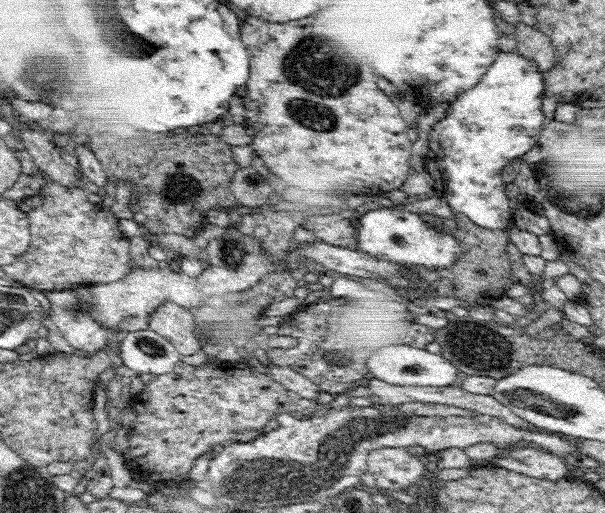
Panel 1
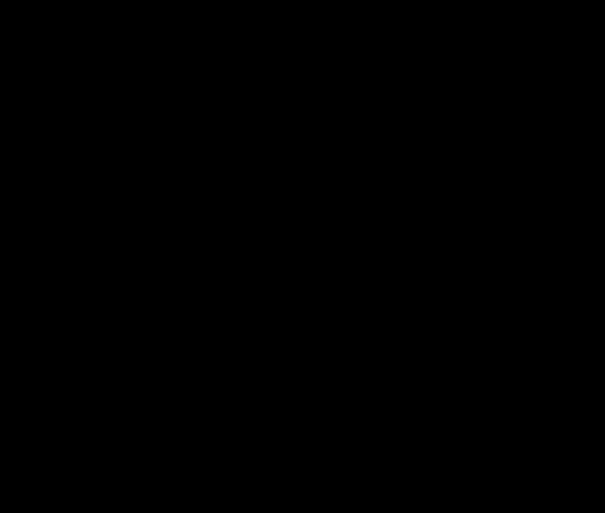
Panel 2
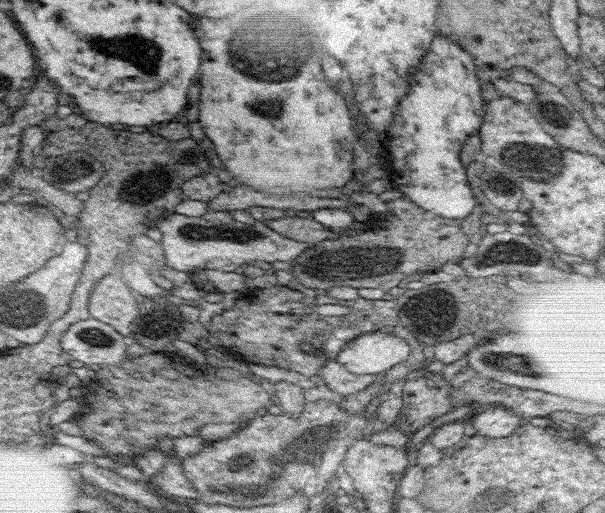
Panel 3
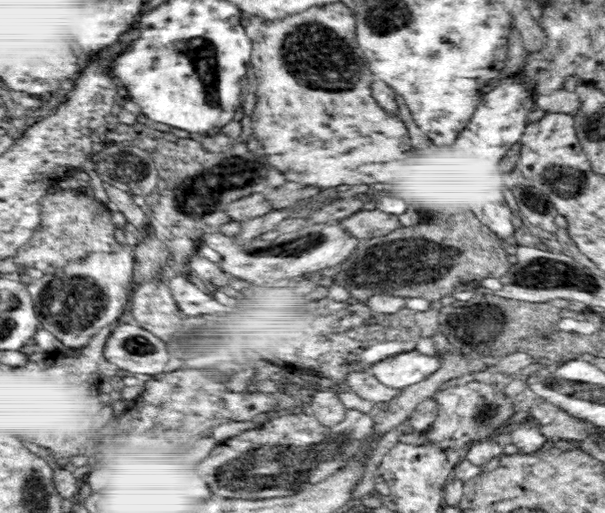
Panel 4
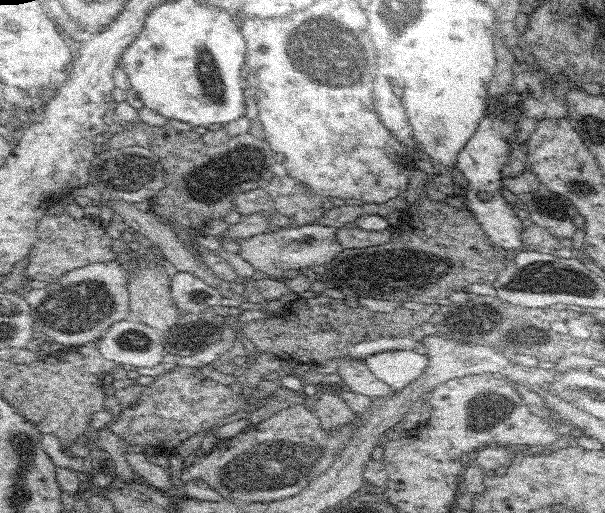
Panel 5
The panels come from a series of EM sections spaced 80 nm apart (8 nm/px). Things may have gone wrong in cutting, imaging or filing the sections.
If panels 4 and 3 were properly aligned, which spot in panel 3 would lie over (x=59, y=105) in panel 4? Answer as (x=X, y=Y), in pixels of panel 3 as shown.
(x=7, y=108)

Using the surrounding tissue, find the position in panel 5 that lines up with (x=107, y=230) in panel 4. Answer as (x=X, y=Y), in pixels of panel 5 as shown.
(x=110, y=240)

